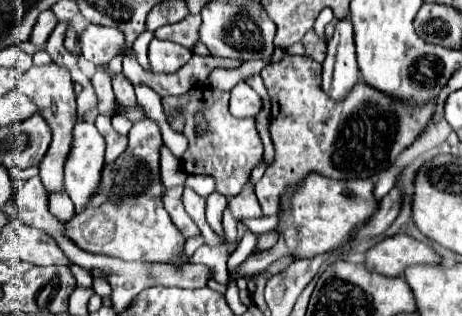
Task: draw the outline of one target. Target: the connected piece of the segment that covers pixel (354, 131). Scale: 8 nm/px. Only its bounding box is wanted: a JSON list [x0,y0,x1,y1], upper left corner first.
[255,55,435,215]

